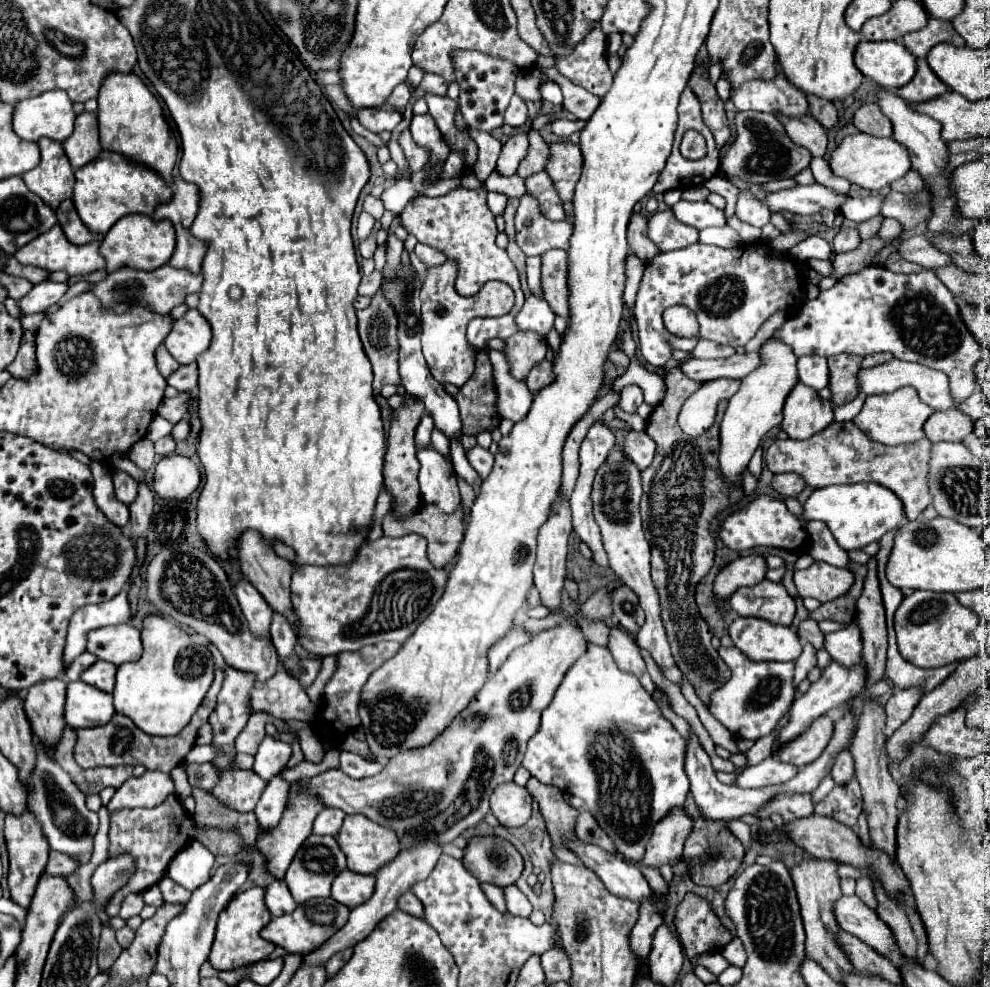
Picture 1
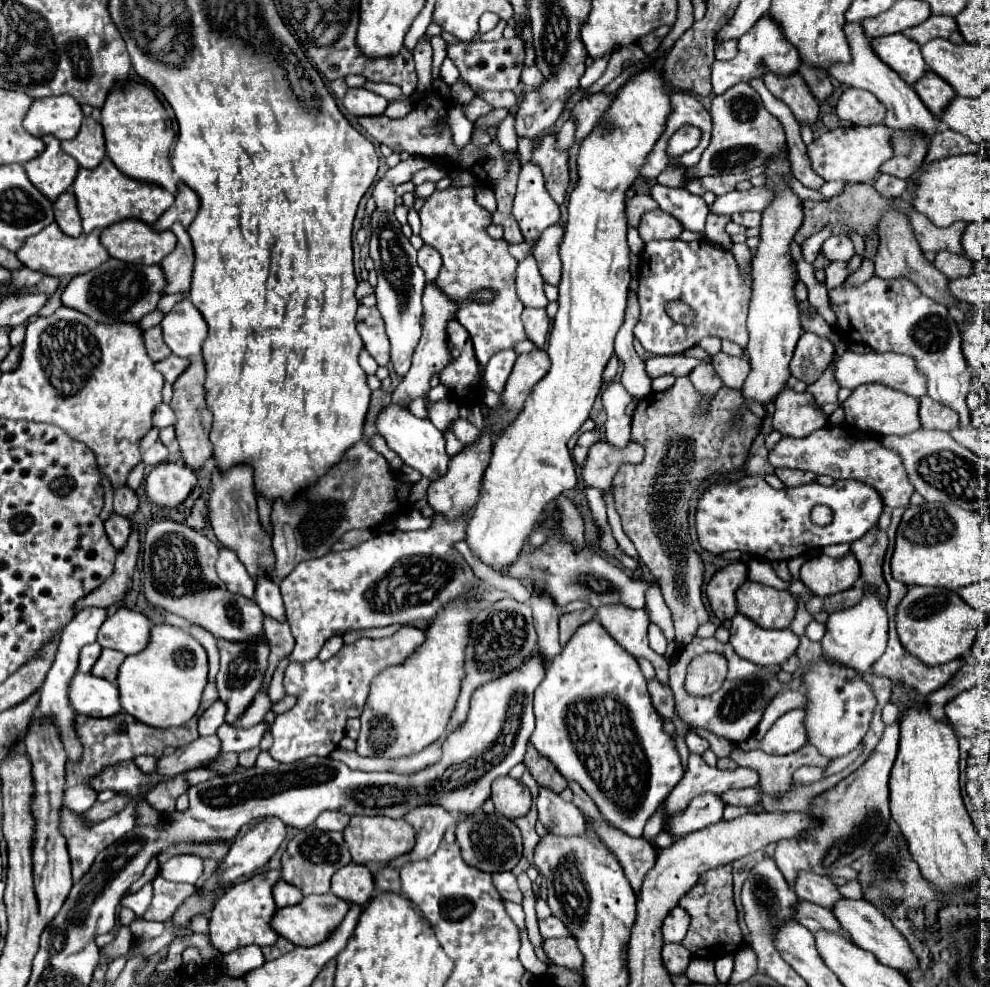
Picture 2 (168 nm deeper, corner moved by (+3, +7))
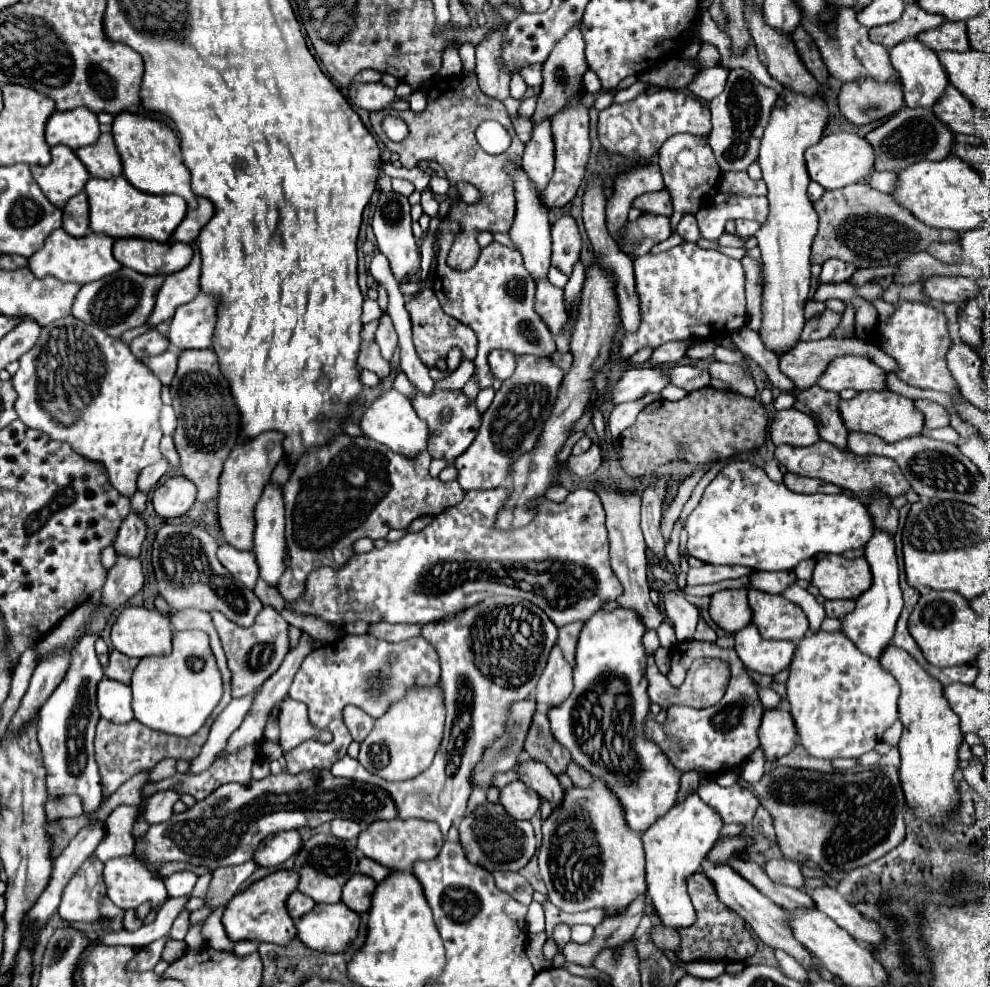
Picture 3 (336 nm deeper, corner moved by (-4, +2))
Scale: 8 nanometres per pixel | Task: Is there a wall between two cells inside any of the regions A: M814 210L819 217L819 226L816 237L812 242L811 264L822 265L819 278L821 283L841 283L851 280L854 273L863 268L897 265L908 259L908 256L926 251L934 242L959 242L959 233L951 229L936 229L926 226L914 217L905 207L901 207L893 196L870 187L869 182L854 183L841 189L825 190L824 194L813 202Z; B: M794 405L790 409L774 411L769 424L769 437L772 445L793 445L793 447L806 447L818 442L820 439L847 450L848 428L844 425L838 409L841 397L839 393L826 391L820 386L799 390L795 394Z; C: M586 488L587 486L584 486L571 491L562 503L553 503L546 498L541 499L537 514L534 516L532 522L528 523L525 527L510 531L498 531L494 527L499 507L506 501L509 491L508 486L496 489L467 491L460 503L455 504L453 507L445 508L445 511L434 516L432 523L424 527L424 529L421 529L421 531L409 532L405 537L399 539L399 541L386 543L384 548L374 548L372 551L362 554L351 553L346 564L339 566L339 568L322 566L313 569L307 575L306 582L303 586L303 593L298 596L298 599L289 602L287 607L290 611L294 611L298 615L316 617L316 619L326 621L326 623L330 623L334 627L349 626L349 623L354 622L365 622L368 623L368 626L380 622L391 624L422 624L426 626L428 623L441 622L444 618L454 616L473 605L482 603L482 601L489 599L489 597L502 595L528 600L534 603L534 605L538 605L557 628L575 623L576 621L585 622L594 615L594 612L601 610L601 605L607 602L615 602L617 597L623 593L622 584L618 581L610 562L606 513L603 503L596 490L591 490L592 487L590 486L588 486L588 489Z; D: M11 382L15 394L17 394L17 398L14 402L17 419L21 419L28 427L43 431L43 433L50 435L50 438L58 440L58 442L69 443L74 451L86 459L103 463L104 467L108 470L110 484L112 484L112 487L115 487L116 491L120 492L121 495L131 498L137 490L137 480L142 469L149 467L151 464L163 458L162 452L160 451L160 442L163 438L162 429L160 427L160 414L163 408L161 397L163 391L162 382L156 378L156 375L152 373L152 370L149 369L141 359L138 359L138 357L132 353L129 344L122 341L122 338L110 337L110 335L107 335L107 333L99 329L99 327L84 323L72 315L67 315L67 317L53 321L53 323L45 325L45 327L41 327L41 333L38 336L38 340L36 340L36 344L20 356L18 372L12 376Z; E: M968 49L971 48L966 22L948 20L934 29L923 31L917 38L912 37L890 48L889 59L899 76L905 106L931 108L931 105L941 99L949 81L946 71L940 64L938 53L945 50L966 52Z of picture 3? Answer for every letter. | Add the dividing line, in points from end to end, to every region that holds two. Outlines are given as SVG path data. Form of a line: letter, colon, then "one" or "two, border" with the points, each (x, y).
A: two, border (822, 265), (829, 257), (838, 257), (847, 262), (852, 262), (858, 267)
B: two, border (793, 406), (809, 413), (813, 417), (821, 438)
C: one
D: one
E: two, border (917, 37), (927, 46), (937, 54)

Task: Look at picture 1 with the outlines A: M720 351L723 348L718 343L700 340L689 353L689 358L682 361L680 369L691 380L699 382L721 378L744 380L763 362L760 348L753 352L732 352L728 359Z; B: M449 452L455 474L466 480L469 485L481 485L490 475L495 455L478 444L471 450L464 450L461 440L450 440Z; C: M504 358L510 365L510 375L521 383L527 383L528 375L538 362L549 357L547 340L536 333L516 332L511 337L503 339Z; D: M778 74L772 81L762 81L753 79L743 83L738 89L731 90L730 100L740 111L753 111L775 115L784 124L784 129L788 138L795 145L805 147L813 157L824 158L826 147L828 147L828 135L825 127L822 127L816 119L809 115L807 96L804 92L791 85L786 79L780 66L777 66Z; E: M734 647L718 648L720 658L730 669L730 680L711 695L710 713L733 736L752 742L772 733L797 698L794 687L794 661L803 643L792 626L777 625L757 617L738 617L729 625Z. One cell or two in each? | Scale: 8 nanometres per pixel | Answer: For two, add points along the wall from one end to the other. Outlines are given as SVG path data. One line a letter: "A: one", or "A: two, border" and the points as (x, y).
A: two, border (722, 356), (707, 359), (689, 358)
B: two, border (467, 451), (465, 453), (466, 460), (482, 480)
C: one
D: two, border (808, 114), (799, 118), (789, 118), (781, 115), (778, 117)
E: two, border (734, 646), (755, 661), (791, 660), (793, 662)

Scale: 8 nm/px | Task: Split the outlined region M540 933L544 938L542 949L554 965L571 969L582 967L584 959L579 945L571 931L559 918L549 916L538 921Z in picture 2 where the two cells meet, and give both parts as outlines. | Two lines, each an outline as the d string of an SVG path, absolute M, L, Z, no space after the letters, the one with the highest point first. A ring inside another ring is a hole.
M549 916L544 920L541 919L538 923L540 933L542 934L542 938L544 938L544 940L549 938L572 936L568 926L566 926L562 921L560 921L559 918L555 916Z
M575 937L549 938L543 941L542 949L554 965L571 969L582 967L584 959Z

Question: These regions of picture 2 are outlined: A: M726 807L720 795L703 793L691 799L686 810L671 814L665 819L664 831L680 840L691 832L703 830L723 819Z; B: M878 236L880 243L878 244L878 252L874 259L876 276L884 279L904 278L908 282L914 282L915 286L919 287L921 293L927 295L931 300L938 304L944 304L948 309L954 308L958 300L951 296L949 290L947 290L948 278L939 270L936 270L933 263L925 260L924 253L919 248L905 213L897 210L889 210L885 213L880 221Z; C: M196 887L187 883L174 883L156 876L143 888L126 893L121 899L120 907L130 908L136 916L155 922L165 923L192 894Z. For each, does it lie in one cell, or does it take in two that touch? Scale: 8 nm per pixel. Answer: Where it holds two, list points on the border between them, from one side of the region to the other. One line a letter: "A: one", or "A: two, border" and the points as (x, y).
A: one
B: one
C: two, border (152, 882), (153, 895), (142, 916)

